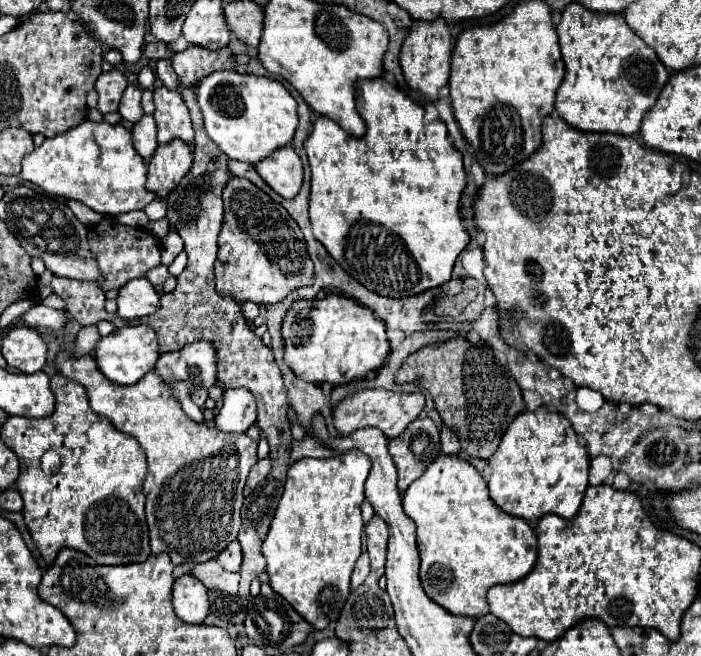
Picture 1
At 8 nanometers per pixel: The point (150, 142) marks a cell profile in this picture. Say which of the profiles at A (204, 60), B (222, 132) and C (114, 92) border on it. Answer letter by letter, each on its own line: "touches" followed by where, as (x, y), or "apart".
A: apart
B: apart
C: apart

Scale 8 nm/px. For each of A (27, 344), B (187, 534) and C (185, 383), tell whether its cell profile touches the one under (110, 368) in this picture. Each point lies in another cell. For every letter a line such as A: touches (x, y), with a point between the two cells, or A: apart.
A: apart
B: touches (113, 381)
C: touches (156, 361)

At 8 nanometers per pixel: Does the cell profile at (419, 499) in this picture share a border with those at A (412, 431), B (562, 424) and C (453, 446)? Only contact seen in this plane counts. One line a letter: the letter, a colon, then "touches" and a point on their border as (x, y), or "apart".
A: touches (423, 473)
B: touches (500, 507)
C: touches (449, 454)

